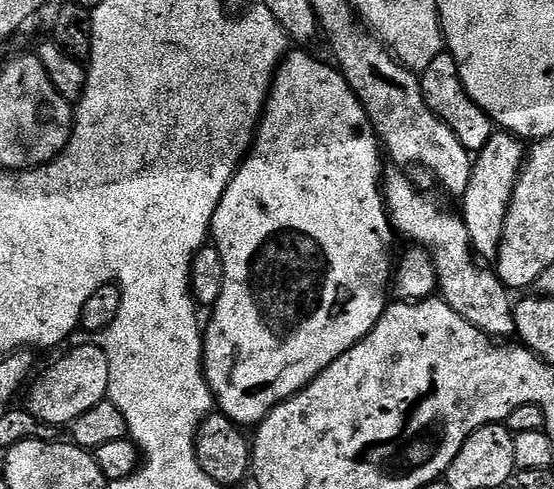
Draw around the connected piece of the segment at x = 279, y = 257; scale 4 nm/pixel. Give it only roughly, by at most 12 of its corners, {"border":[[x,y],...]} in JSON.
{"border":[[291,50],[216,209],[217,410],[261,423],[380,321],[384,151]]}

